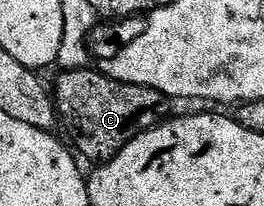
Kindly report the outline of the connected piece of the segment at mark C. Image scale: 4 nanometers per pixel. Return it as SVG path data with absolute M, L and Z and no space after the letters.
M91 67L79 68L73 72L61 71L59 75L56 88L54 84L59 123L62 128L64 124L68 131L67 139L74 148L76 143L75 151L88 160L112 160L134 138L156 127L169 115L169 97L150 86L118 82L105 72L93 70Z

